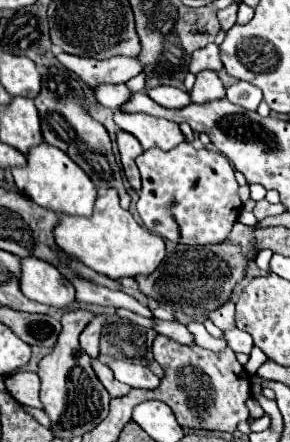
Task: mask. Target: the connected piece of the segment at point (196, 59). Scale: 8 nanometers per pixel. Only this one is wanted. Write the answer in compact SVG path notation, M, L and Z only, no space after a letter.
M216 43L206 45L204 49L198 49L196 53L192 53L192 61L190 61L190 71L192 73L200 73L204 69L212 69L212 71L220 71L224 69L222 59L220 59L220 49Z

